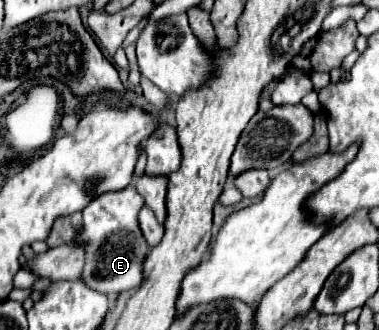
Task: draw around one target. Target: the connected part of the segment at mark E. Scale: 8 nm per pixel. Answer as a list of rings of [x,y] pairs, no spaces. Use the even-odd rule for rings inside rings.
[[[126,187],[116,193],[98,195],[82,211],[82,225],[74,237],[74,243],[86,253],[80,281],[88,289],[116,297],[118,293],[142,283],[142,265],[146,253],[150,251],[138,225],[138,213],[142,207],[144,199],[140,197],[140,193],[134,187]]]

